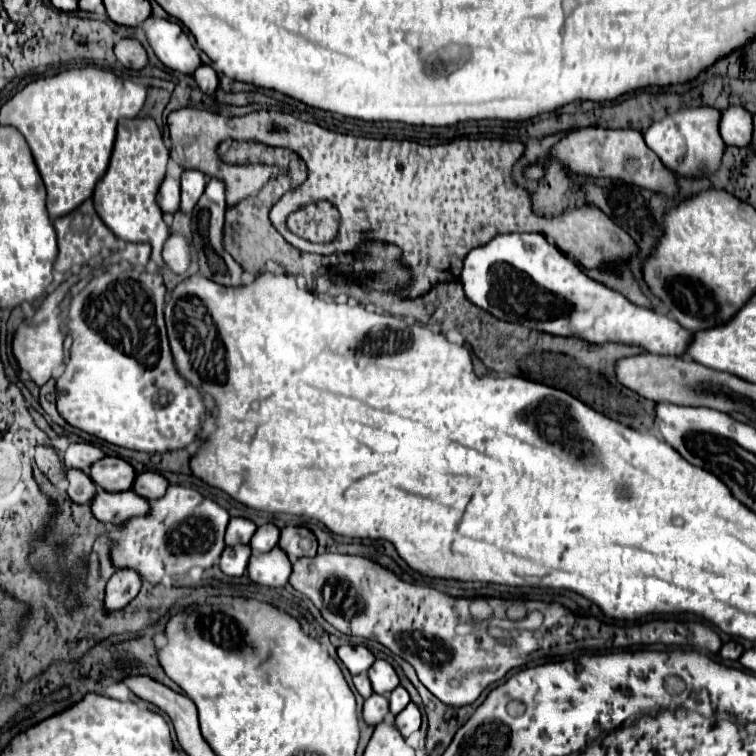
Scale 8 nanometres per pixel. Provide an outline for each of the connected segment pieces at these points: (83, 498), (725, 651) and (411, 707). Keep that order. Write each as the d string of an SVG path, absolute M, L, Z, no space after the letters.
M66 468L66 478L70 482L68 496L76 504L90 502L90 496L96 492L96 484L90 480L90 476L78 468Z
M728 642L728 644L724 644L722 648L720 648L720 656L724 658L724 660L738 660L740 656L742 656L742 646L740 644L736 644L736 642Z
M410 702L398 716L396 716L396 728L400 728L402 736L408 738L412 732L420 728L420 710L414 702Z

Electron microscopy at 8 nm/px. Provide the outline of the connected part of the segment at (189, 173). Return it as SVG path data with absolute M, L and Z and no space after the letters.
M184 170L182 172L182 202L180 202L180 212L190 214L200 200L204 186L206 186L206 176L198 170Z

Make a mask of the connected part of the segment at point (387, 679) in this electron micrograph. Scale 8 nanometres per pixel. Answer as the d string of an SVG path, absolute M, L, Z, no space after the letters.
M376 660L368 670L368 678L372 682L374 692L384 696L388 696L400 684L396 670L386 660Z

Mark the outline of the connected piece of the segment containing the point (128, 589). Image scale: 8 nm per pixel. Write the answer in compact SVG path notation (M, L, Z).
M114 572L106 586L106 598L104 598L104 608L110 612L116 612L130 604L134 596L140 590L140 580L134 576L134 572Z

